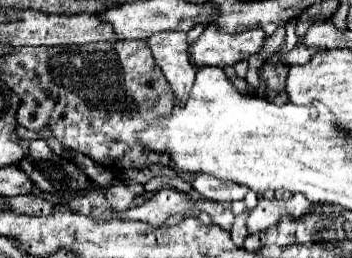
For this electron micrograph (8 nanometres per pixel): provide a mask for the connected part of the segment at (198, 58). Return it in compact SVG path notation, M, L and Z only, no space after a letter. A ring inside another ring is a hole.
M209 25L203 35L193 45L189 45L189 55L197 69L205 65L227 67L259 53L263 43L265 33L259 27L239 31L237 35L227 35L225 31L217 31L217 27Z

